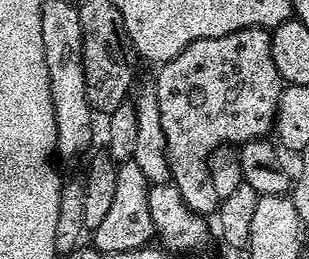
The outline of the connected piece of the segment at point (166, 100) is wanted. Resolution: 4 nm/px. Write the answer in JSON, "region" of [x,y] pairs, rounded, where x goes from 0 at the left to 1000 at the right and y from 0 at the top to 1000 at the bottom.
{"region":[[[848,100],[741,124],[741,139],[689,139],[638,154],[560,232],[511,259],[515,290],[495,305],[508,355],[508,417],[521,425],[521,494],[534,510],[540,614],[553,653],[553,703],[586,741],[586,772],[628,826],[683,834],[706,815],[715,768],[676,683],[670,606],[709,564],[783,556],[825,537],[861,537],[880,514],[903,375],[919,313],[883,247],[877,135]]]}

